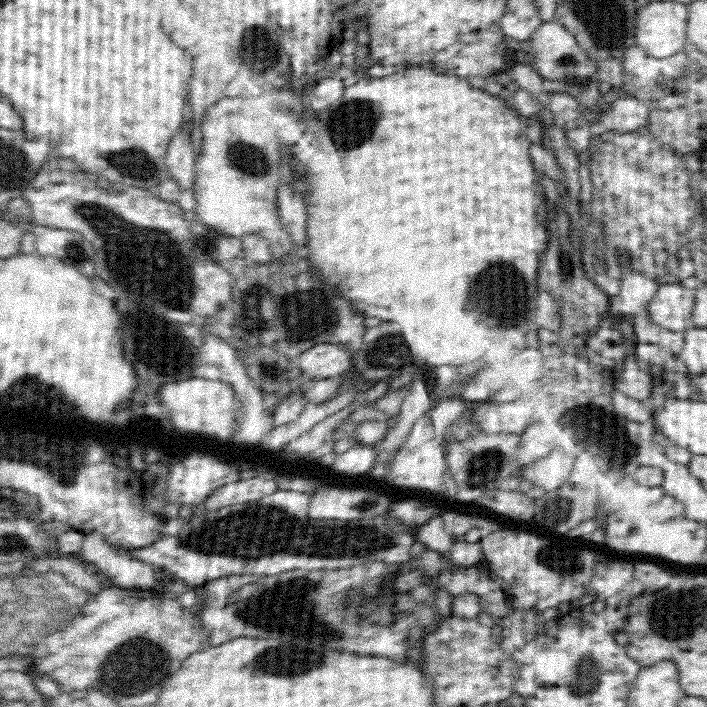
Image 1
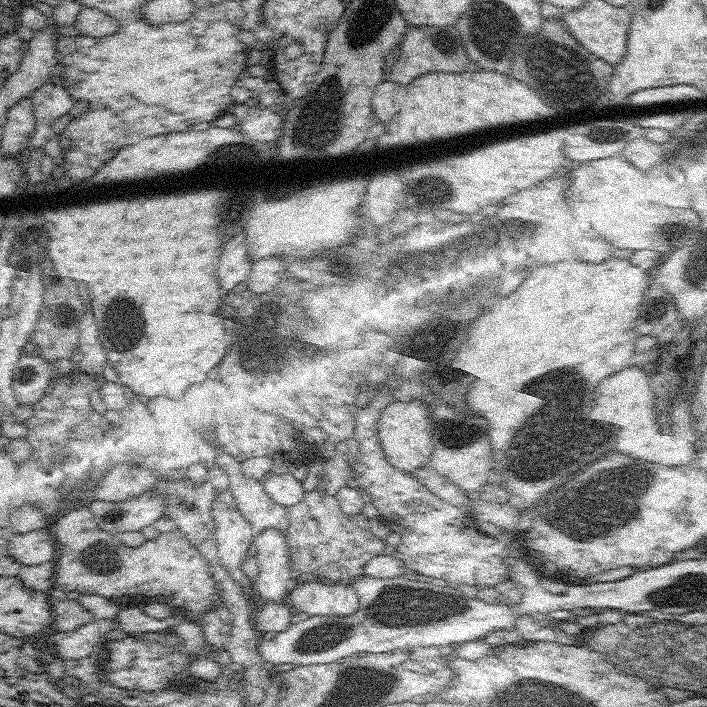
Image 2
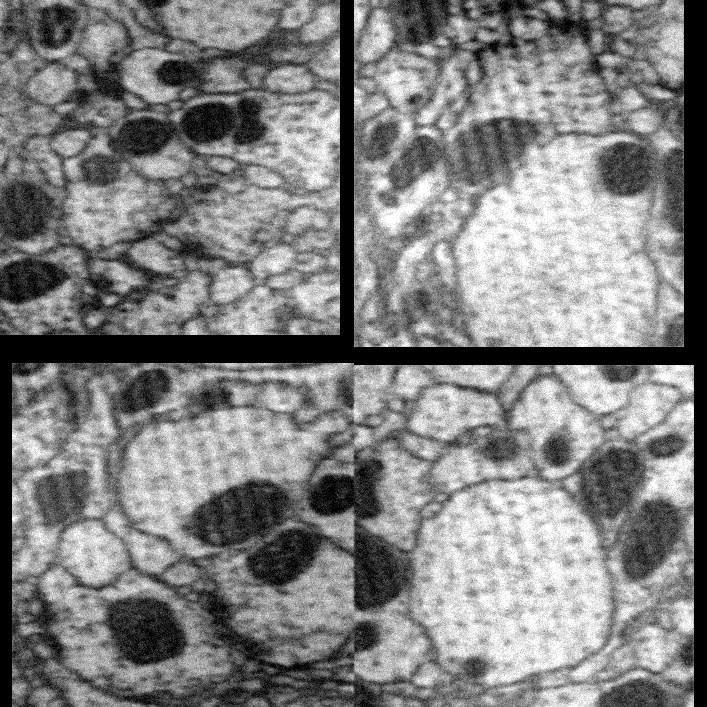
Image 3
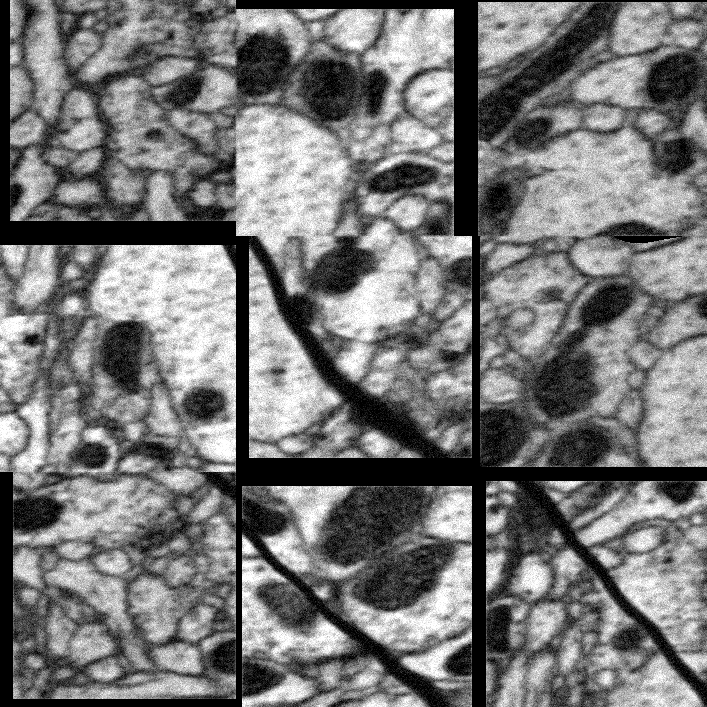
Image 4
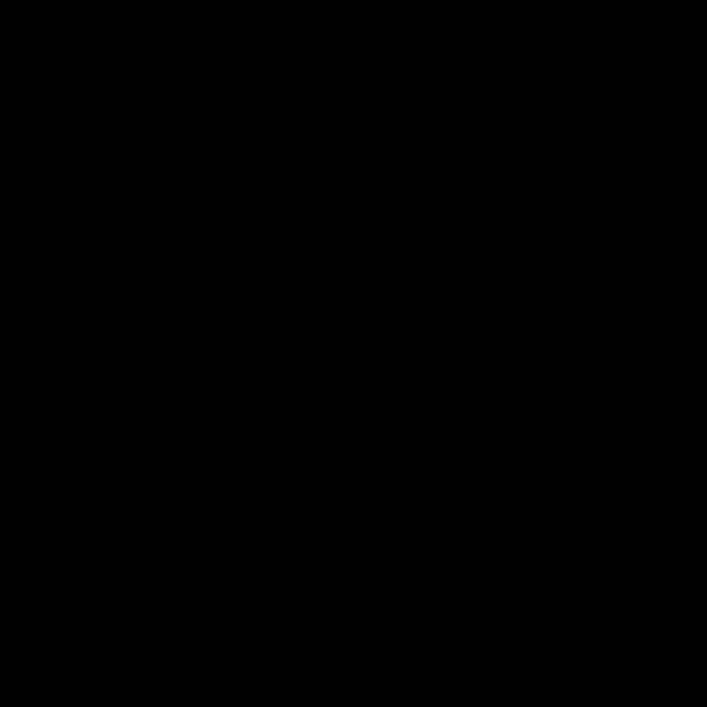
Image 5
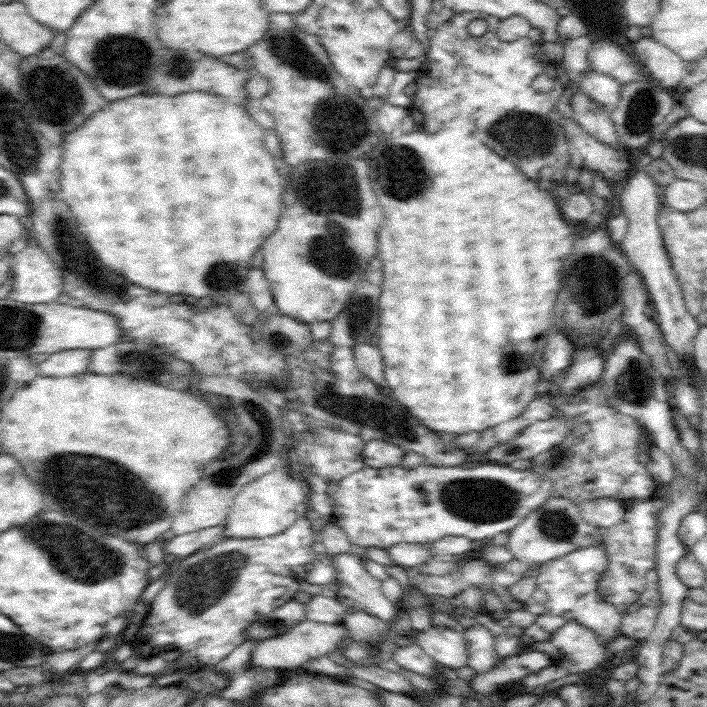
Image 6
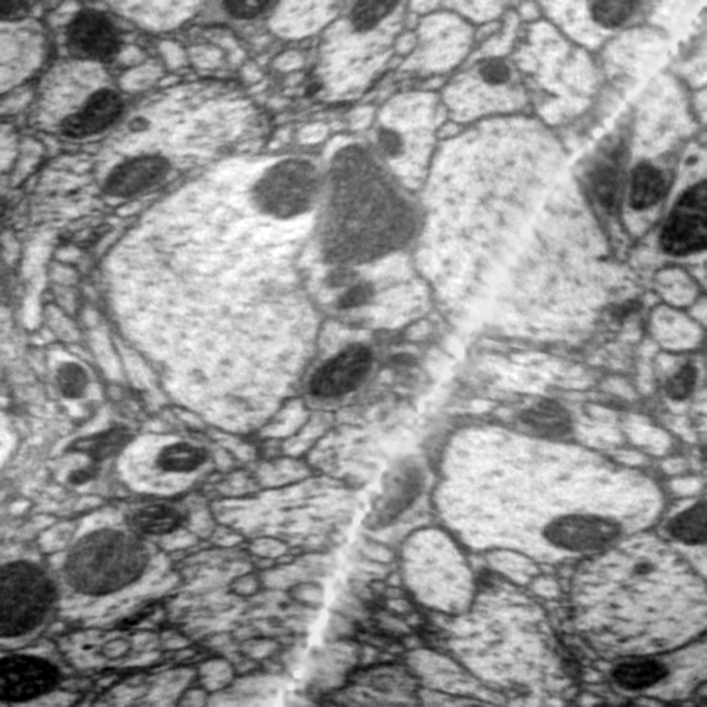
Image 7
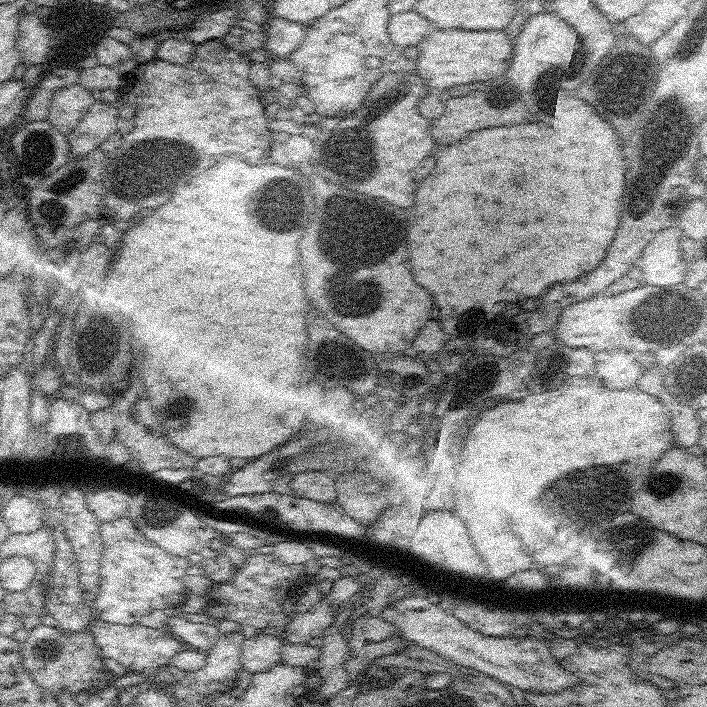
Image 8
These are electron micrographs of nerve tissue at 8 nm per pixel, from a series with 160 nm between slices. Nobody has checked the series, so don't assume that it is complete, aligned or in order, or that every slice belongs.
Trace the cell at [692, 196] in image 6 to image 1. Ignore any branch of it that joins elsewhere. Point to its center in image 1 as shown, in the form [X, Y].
[626, 115]

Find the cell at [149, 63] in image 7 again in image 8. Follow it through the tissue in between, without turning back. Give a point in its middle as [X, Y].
[101, 123]

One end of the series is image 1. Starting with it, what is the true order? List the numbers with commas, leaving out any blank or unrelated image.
1, 2, 4, 6, 8, 3, 7

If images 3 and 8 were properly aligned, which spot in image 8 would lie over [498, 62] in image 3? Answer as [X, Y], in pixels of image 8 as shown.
[151, 90]

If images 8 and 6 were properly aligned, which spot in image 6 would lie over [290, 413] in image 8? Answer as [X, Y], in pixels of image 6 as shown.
[411, 391]

